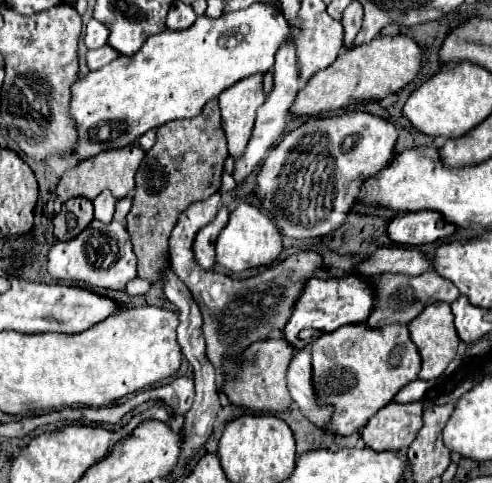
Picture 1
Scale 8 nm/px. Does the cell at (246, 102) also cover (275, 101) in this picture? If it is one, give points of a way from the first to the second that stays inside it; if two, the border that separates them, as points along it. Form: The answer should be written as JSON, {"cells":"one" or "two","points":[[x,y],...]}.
{"cells":"two","points":[[236,159],[240,158],[244,153],[250,141],[258,108],[266,101],[266,95]]}

